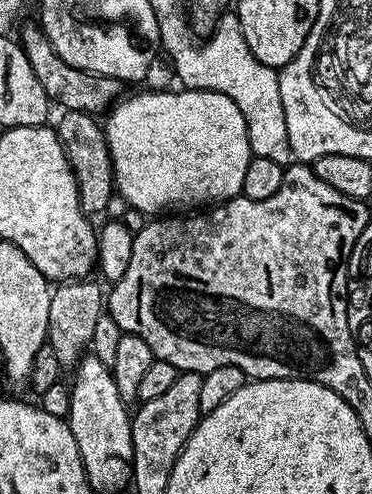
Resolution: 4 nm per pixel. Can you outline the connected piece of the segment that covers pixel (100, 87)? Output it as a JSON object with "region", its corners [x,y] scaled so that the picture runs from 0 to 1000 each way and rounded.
{"region":[[[91,49],[91,53],[65,55],[54,91],[75,113],[75,130],[86,130],[86,146],[97,146],[97,162],[108,162],[118,186],[134,196],[134,204],[148,217],[274,235],[331,196],[333,170],[320,158],[239,150],[194,138],[194,130],[183,130],[183,121],[161,121],[161,113],[140,97],[129,73],[113,63],[110,51]]]}

